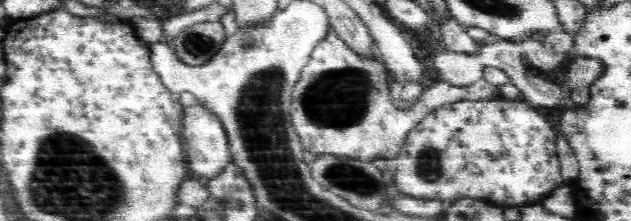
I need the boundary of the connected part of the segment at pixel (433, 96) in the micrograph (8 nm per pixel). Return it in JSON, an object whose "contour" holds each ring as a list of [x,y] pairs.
{"contour":[[[330,31],[328,36],[324,38],[323,41],[318,42],[318,44],[315,46],[312,54],[312,60],[310,60],[310,63],[304,67],[298,82],[293,88],[292,100],[290,102],[290,122],[292,122],[294,130],[296,130],[296,134],[300,136],[300,142],[302,142],[302,148],[304,148],[304,150],[308,150],[308,152],[312,152],[312,154],[332,154],[332,156],[353,158],[357,161],[372,163],[376,159],[395,158],[398,152],[400,152],[400,149],[404,146],[405,138],[408,136],[408,133],[420,122],[422,118],[424,118],[427,114],[430,114],[430,112],[433,110],[436,110],[445,104],[452,104],[453,102],[462,99],[471,101],[498,101],[500,98],[503,97],[500,92],[499,85],[492,84],[483,78],[477,80],[472,85],[465,87],[456,87],[444,80],[436,80],[435,82],[428,83],[426,85],[425,90],[418,98],[418,102],[413,107],[408,109],[400,109],[396,105],[392,104],[392,98],[388,92],[388,87],[386,87],[386,73],[384,73],[383,64],[377,62],[377,60],[365,60],[364,58],[357,56],[352,50],[348,49],[348,47],[346,47],[346,45],[344,45],[344,43],[342,43],[338,37],[336,37],[334,32]]]}

